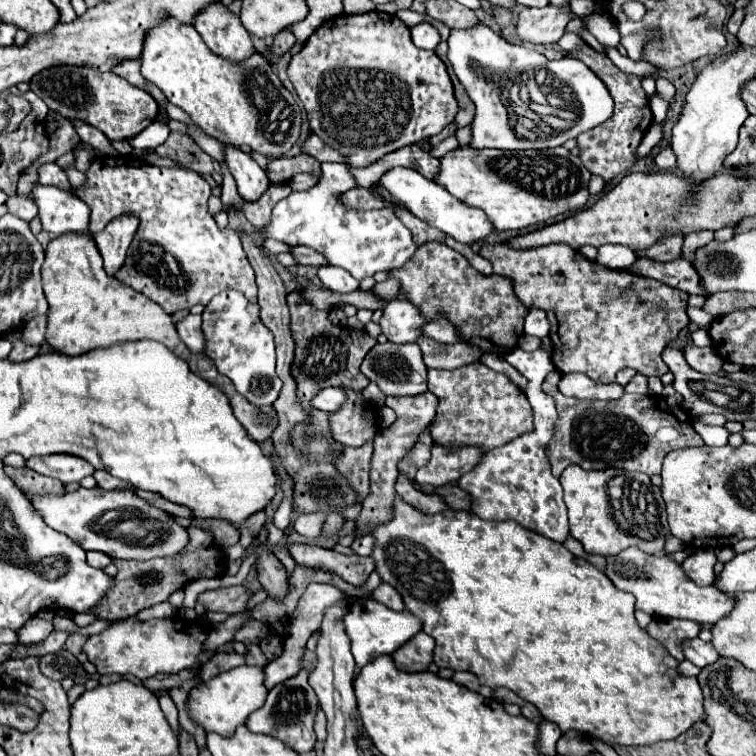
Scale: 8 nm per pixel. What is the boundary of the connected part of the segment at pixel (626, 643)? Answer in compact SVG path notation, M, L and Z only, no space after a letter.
M400 495L394 497L392 513L394 517L390 521L380 523L368 533L376 539L372 559L376 561L376 571L382 577L382 581L392 585L402 595L406 609L422 621L422 631L436 639L434 663L438 667L450 667L454 671L472 671L474 675L478 675L480 685L508 687L528 703L536 705L542 717L554 721L562 731L576 729L584 735L598 737L608 745L652 745L656 741L676 739L676 735L684 733L692 723L702 721L702 689L696 677L682 677L676 673L678 661L672 659L672 655L668 655L668 651L664 651L664 647L660 647L660 643L656 643L656 639L652 639L636 623L632 593L616 589L614 583L592 563L572 555L562 543L556 543L544 535L520 527L520 523L516 521L486 521L474 515L472 511L452 509L428 515L402 501Z

